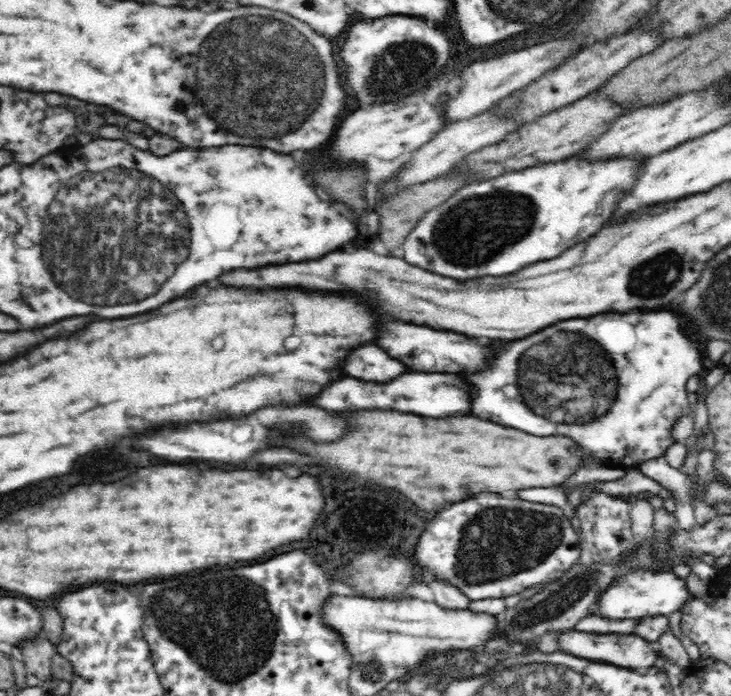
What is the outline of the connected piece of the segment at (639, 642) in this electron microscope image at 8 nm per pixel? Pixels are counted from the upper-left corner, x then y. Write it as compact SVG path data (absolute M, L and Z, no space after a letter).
M572 628L557 632L557 642L560 644L560 650L564 650L564 653L590 661L616 664L616 666L632 670L647 669L656 665L656 656L650 642L634 633L589 633Z

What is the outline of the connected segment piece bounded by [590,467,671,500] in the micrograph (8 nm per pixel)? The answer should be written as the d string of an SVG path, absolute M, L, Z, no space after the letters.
M627 468L624 476L618 480L590 483L593 492L604 492L612 496L629 497L635 493L651 492L665 500L671 496L671 492L660 486L655 480L644 476L637 468Z

